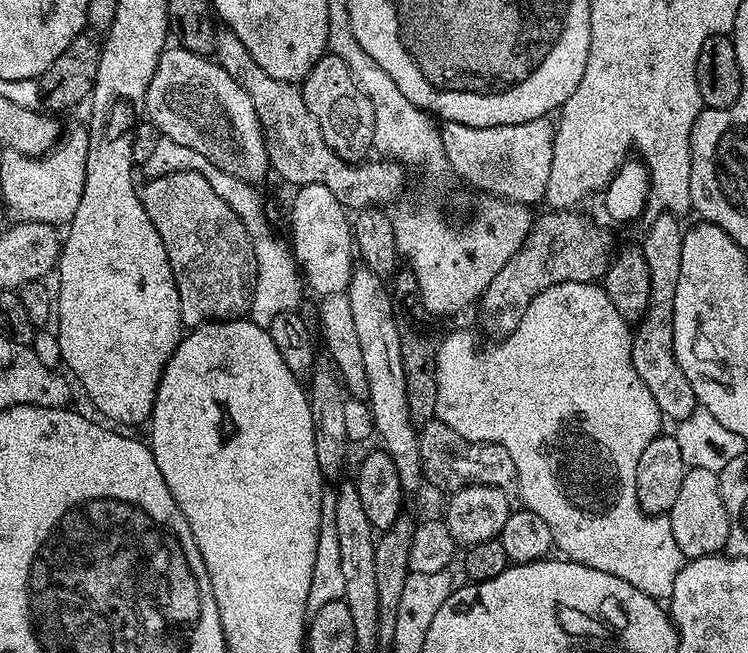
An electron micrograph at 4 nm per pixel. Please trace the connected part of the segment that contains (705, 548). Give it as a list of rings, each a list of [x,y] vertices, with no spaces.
[[[689,467],[682,478],[678,499],[666,513],[666,518],[670,522],[670,530],[674,530],[674,542],[678,550],[682,550],[682,554],[688,560],[723,553],[730,532],[730,522],[726,506],[722,502],[719,475],[710,470]]]

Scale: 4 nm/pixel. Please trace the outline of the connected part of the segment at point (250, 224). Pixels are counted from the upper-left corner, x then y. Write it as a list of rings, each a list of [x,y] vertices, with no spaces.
[[[165,136],[160,137],[156,153],[148,159],[146,171],[148,171],[149,177],[165,176],[175,172],[202,174],[206,178],[206,182],[210,182],[214,194],[218,194],[218,198],[222,198],[226,202],[226,206],[230,206],[230,210],[234,210],[234,214],[238,214],[238,218],[244,223],[250,234],[256,255],[256,287],[252,290],[250,309],[250,318],[255,324],[267,326],[270,322],[274,322],[274,318],[278,318],[278,314],[295,312],[301,307],[299,305],[300,288],[302,289],[300,269],[296,266],[285,237],[283,240],[282,237],[276,236],[275,230],[272,229],[272,224],[268,221],[268,208],[264,205],[264,196],[256,189],[259,187],[255,183],[242,178],[234,178],[234,174],[226,174],[222,170],[218,170],[218,166],[214,166],[214,162],[210,162],[210,158],[202,158],[202,154],[198,154],[198,150],[190,150],[190,146],[178,146],[178,142]]]

